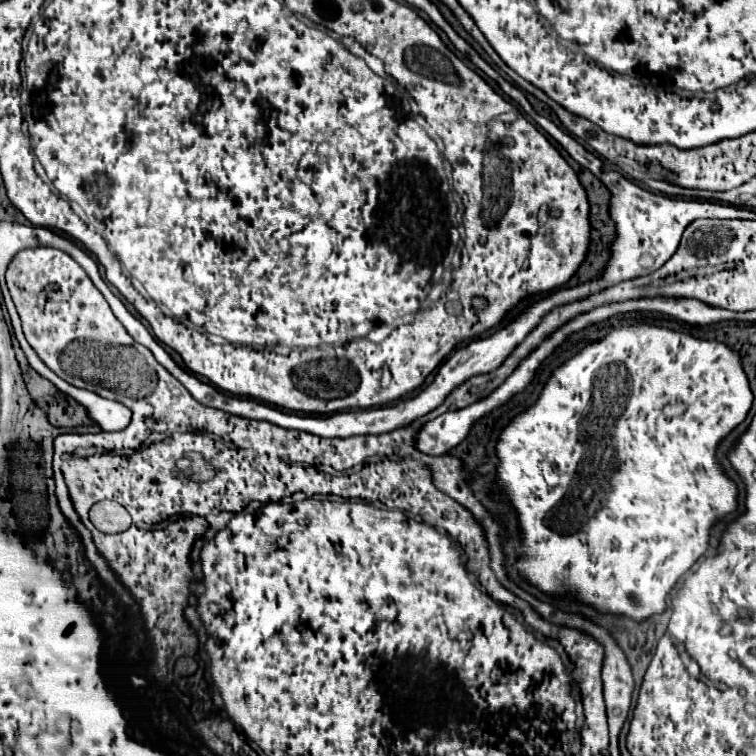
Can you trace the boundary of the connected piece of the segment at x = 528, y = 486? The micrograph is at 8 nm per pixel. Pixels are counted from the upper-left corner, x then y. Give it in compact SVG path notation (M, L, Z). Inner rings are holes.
M635 325L617 327L603 341L587 345L565 365L553 371L537 403L509 421L497 443L497 483L501 485L503 497L507 497L517 509L519 525L523 531L523 547L517 563L521 575L545 593L563 595L565 591L571 591L577 599L597 607L599 611L627 615L635 621L643 621L655 613L665 611L665 597L677 583L681 571L687 571L707 551L709 527L713 521L737 509L735 483L729 481L717 465L715 447L733 427L737 427L747 417L751 403L753 393L741 369L739 355L719 341L703 341L687 333L677 333L663 327Z

